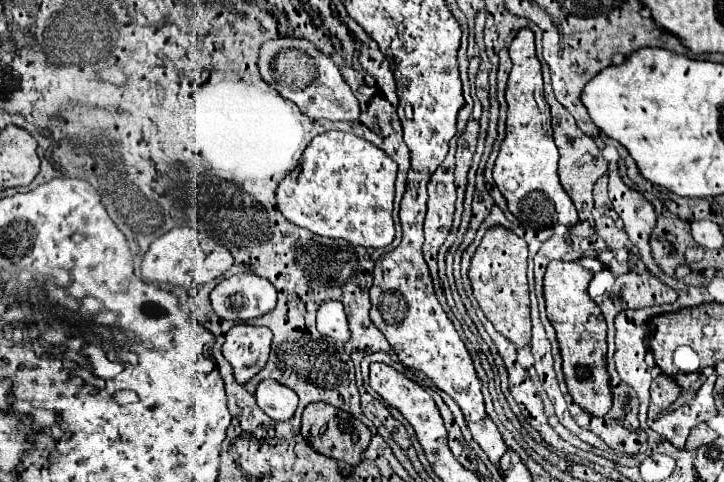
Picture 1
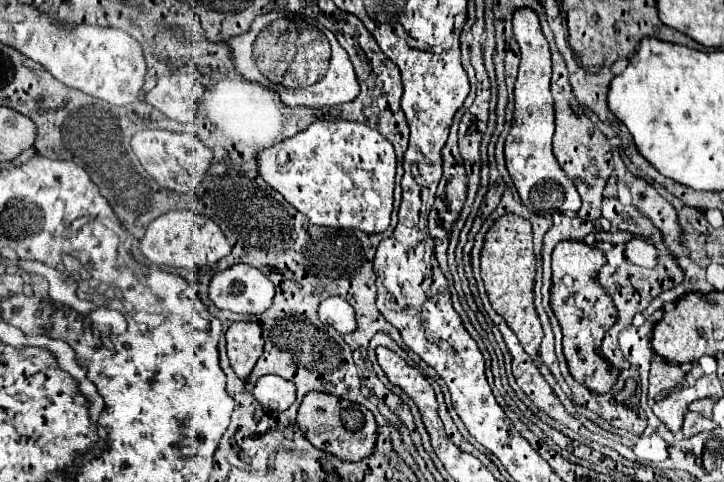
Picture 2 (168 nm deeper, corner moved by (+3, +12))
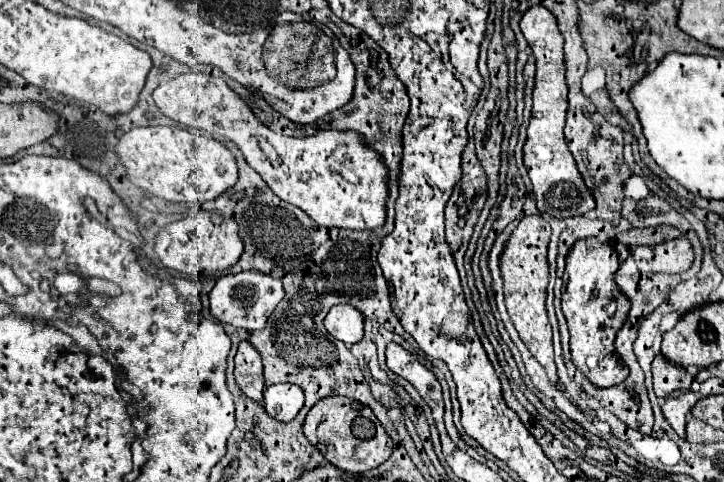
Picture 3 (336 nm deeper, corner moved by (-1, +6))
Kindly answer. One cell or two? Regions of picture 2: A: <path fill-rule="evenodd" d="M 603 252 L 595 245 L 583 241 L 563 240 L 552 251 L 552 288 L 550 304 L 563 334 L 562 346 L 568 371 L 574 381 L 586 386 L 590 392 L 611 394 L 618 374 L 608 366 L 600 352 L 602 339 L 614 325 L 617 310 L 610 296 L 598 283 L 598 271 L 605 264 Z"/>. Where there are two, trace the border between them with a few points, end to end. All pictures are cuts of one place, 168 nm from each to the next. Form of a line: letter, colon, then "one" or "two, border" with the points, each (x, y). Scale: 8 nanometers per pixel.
A: one

